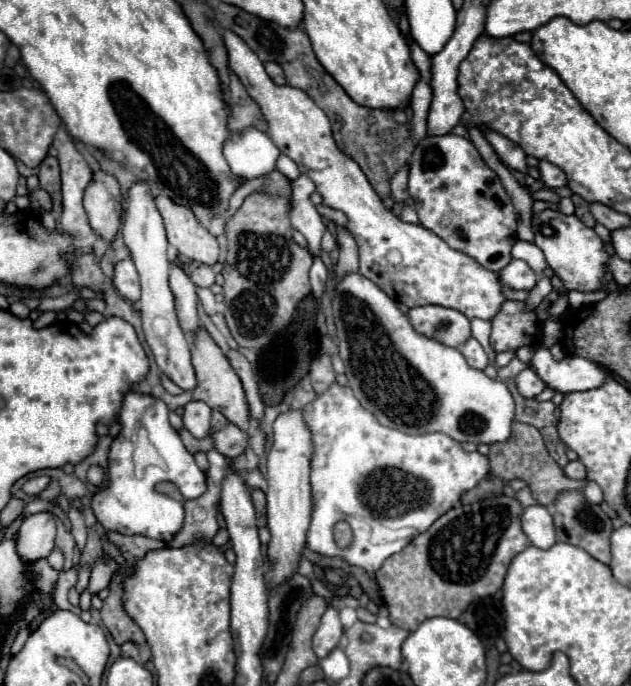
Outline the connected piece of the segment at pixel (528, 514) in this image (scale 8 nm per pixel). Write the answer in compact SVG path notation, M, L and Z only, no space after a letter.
M543 505L527 507L523 511L523 515L521 515L521 523L523 523L525 535L529 537L529 541L535 547L549 549L553 543L557 543L555 527L553 527L553 517L547 511L547 507L543 507Z

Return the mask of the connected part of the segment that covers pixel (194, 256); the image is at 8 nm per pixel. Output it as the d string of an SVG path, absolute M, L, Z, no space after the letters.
M167 195L155 199L167 229L167 239L177 251L197 263L213 265L219 259L217 239L197 221L193 211L185 205L173 203Z

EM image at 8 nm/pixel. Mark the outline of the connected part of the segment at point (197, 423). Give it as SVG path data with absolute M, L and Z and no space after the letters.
M191 401L183 411L183 425L191 431L193 437L203 439L211 427L211 407L203 401Z

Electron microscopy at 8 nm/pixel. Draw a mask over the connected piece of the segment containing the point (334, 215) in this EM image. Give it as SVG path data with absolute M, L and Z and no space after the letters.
M317 205L317 211L321 213L321 215L325 215L325 217L329 217L333 223L337 223L337 225L341 225L341 227L347 227L347 219L345 219L345 215L341 213L341 211L335 211L335 209L329 209L329 207L325 207L325 205Z

